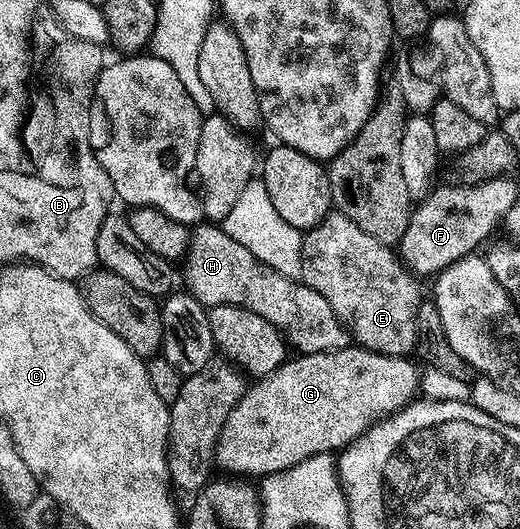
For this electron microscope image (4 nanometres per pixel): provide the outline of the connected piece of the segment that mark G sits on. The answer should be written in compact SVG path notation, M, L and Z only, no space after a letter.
M348 345L338 347L335 351L322 351L321 353L302 353L296 354L294 357L288 358L277 369L273 369L273 373L258 376L254 380L255 383L244 390L243 395L237 401L237 405L233 405L233 409L225 417L225 423L221 425L221 431L215 441L215 460L218 470L226 473L231 477L251 477L247 475L256 475L262 477L264 475L272 475L281 469L289 469L293 465L297 465L301 461L305 461L305 457L313 457L314 455L325 455L328 453L338 453L343 450L347 444L351 443L359 435L362 435L372 423L383 416L394 414L403 410L408 403L416 398L415 390L419 387L419 371L410 362L410 358L402 355L382 355L376 351L369 350L368 347L358 345Z

